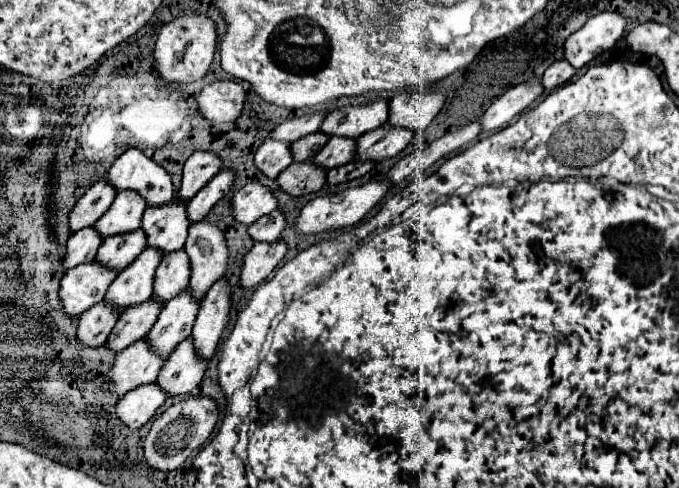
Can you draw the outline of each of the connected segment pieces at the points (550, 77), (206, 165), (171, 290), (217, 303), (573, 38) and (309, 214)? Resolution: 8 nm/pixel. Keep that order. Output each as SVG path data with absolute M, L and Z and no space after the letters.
M560 59L560 61L554 61L554 63L546 69L546 73L544 73L544 77L542 77L542 85L544 85L546 91L552 91L552 89L556 89L558 85L568 83L574 75L576 75L576 69L574 69L566 59Z
M196 151L188 157L184 165L184 177L182 177L182 189L176 193L176 197L192 199L214 175L220 171L222 161L212 151Z
M184 249L164 255L160 267L156 269L154 297L166 303L184 287L188 287L188 279L190 279L190 259L184 253Z
M222 277L204 295L200 303L200 313L192 329L196 351L200 355L206 355L206 357L214 355L220 335L228 323L230 309L232 309L232 287L228 279Z
M602 11L586 21L586 25L566 39L566 59L582 69L600 53L614 49L618 39L626 31L626 19L616 11Z
M368 181L364 185L356 185L350 189L344 189L342 193L336 195L322 195L316 197L312 201L308 201L304 205L304 209L300 211L300 217L296 219L296 229L300 233L320 233L320 231L330 231L330 229L340 229L340 227L350 227L354 223L358 223L362 217L366 217L366 213L388 193L388 189L392 187L390 181Z

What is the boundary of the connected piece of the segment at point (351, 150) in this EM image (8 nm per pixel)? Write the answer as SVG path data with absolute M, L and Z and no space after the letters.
M334 135L312 161L322 163L322 167L326 167L326 169L338 167L340 163L348 163L348 159L356 157L356 143L358 143L358 139Z

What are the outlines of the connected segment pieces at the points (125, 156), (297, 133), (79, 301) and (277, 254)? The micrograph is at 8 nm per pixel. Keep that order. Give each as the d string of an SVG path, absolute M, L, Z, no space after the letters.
M136 147L124 151L116 159L116 163L112 165L112 169L108 173L108 181L118 191L122 191L122 189L134 189L134 191L138 191L140 195L144 195L144 199L148 201L148 205L164 205L164 203L168 203L168 199L174 197L174 185L172 185L170 173L162 165L158 165L150 157L146 157L142 149L136 149Z
M320 111L320 113L308 113L308 115L302 115L302 117L292 117L292 119L284 121L284 123L280 123L272 131L272 137L274 139L280 139L280 141L294 143L300 137L318 131L320 129L320 123L324 119L326 119L326 113L324 111Z
M96 259L90 263L80 263L66 271L60 287L62 307L68 315L80 315L92 303L104 299L110 283L118 277L118 271L104 267Z
M278 239L274 243L266 243L266 241L254 243L250 253L244 257L240 283L244 287L254 287L262 283L278 267L286 251L288 251L288 243L284 239Z

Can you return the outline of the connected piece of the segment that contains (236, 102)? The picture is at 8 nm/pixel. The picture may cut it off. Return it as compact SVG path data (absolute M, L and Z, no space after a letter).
M222 79L202 89L198 109L210 121L234 121L242 111L244 99L246 91L238 81Z

